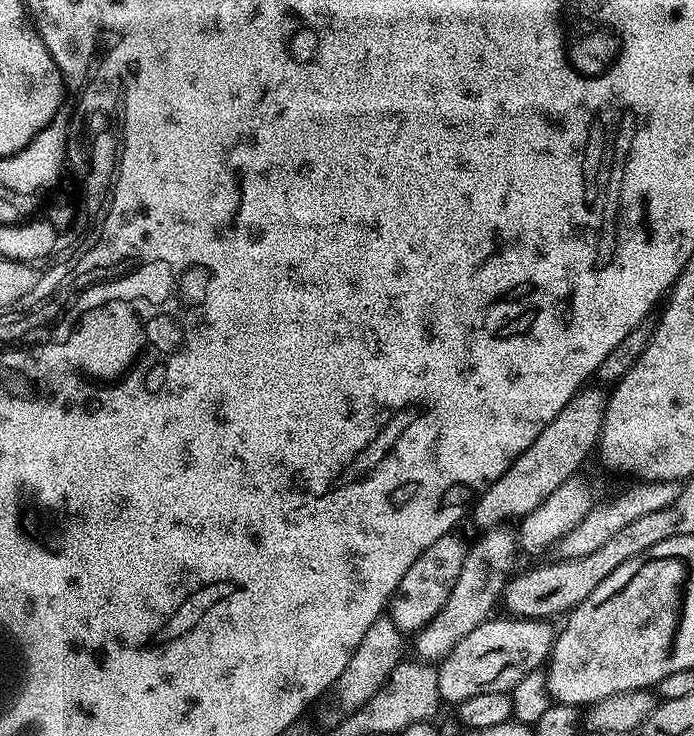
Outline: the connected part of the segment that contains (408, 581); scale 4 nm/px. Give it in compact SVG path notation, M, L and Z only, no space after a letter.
M449 534L438 538L434 546L426 546L420 557L406 570L402 582L398 582L396 593L390 601L390 617L394 626L404 634L415 634L430 623L446 606L450 598L450 590L454 590L454 582L458 582L458 574L462 574L462 564L466 562L469 545L457 534Z

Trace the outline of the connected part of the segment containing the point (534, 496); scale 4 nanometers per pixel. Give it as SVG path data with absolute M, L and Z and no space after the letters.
M585 386L576 392L574 398L570 398L570 402L558 410L558 418L554 418L554 422L550 422L550 426L546 426L538 438L534 438L527 450L509 466L506 474L502 474L498 482L491 484L482 493L470 512L471 519L476 519L480 530L495 528L514 516L522 518L530 514L542 506L542 502L546 502L546 498L550 498L550 494L554 494L554 490L558 490L566 478L577 475L583 469L580 467L584 459L591 452L593 455L599 445L609 397L607 391L592 387Z

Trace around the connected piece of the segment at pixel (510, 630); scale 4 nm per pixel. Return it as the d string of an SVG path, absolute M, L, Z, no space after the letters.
M489 618L479 624L458 646L439 661L438 690L445 705L459 706L474 694L511 693L512 687L528 672L535 672L551 657L554 628L540 618Z

